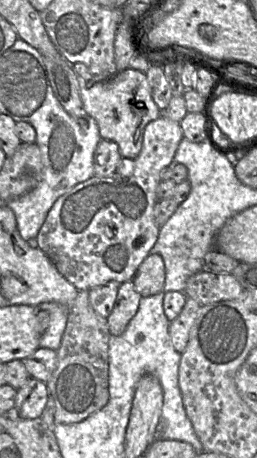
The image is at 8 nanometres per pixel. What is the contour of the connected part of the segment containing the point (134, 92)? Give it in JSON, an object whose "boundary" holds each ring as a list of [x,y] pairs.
{"boundary":[[[132,68],[121,70],[90,88],[82,88],[80,96],[85,111],[96,121],[101,138],[115,142],[123,158],[136,158],[142,149],[145,127],[161,116],[146,74]]]}

